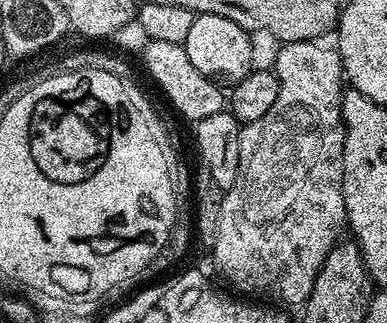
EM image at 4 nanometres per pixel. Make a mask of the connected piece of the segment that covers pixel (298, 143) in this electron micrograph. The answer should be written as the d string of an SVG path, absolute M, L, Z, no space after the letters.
M299 40L293 44L281 43L276 52L274 71L278 82L278 100L258 122L250 122L240 129L238 142L238 178L234 186L224 192L224 200L220 204L218 214L216 241L210 249L210 255L216 259L216 268L240 292L249 292L252 298L265 296L265 301L281 300L284 304L303 305L308 295L314 290L314 282L322 262L330 254L330 250L341 239L340 231L345 231L348 215L344 205L344 121L342 119L342 105L346 91L346 77L344 64L340 61L340 53L335 47L327 48L324 42Z

